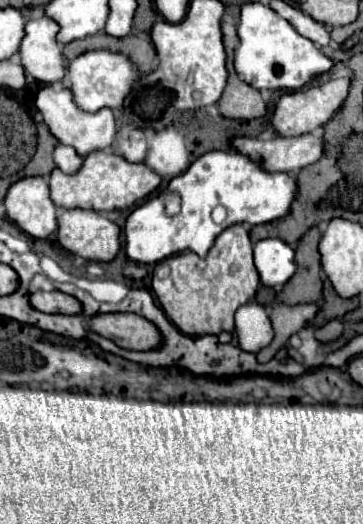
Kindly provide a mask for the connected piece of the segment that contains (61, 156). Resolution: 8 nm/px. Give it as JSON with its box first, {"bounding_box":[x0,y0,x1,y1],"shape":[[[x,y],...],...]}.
{"bounding_box":[54,145,84,173],"shape":[[[58,145],[54,149],[54,161],[58,165],[58,169],[62,169],[64,173],[76,173],[82,163],[84,163],[84,157],[76,153],[74,147],[68,147],[68,145]]]}

